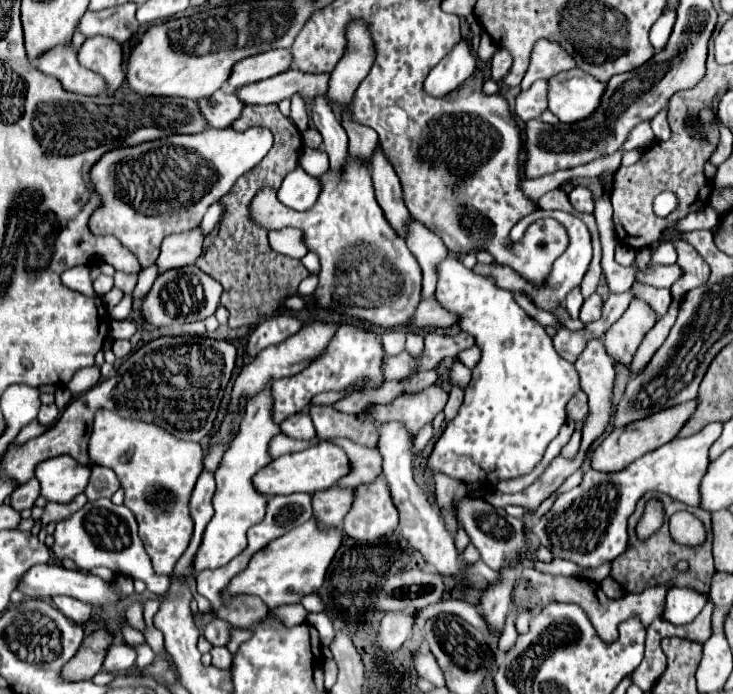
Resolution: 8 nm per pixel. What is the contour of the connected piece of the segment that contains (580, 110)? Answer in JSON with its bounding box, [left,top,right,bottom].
[548,68,602,124]

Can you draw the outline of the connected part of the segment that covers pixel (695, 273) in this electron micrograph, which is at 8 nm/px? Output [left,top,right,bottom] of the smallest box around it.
[670,238,710,300]

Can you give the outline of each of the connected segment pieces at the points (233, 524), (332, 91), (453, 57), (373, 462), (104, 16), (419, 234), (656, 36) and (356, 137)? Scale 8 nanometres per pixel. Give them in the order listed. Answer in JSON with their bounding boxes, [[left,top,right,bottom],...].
[[192,382,280,574],[326,20,374,106],[424,40,476,96],[332,438,382,488],[78,2,138,44],[406,222,448,296],[650,6,676,50],[342,112,378,162]]

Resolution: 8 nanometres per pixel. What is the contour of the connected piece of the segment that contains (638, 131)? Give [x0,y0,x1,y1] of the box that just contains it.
[622,122,654,152]

